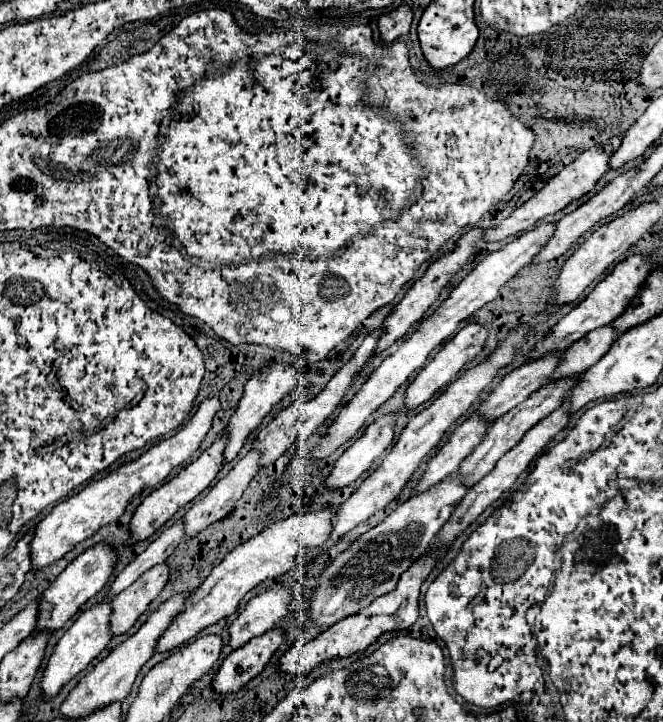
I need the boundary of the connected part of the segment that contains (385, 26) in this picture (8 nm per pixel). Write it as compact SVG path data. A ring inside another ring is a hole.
M400 5L388 13L382 13L378 19L382 41L392 43L400 35L406 35L410 31L412 23L412 9L408 5Z

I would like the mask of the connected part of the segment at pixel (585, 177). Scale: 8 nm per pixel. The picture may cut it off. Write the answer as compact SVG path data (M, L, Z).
M614 137L606 143L598 143L594 147L590 147L588 151L584 151L574 163L570 163L568 167L564 167L558 175L554 175L532 199L528 199L522 207L518 207L510 217L506 217L502 223L490 227L484 235L484 241L504 241L506 237L510 235L516 235L516 233L522 233L522 231L528 231L534 227L534 223L538 223L540 219L544 219L546 215L552 215L552 213L558 213L562 211L566 205L570 205L572 201L584 197L586 193L590 193L596 185L596 181L608 171L608 159L612 157L612 153L620 147L620 141L622 137Z

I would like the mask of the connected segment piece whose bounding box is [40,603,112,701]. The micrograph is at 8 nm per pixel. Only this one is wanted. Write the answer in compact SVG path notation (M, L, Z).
M102 603L102 605L94 605L86 611L82 611L82 615L72 623L72 627L60 637L60 641L56 643L48 663L46 663L46 669L44 669L44 675L42 675L42 681L40 681L40 689L42 689L42 697L48 701L52 697L56 697L60 693L60 689L70 681L74 679L78 673L82 673L102 651L104 647L110 643L112 635L110 635L110 629L108 629L108 617L110 617L110 603Z

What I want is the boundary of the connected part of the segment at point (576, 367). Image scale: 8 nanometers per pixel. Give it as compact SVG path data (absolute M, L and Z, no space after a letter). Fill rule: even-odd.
M600 327L588 333L584 339L576 341L564 355L564 365L552 373L552 381L556 377L576 377L594 363L600 361L600 357L610 349L610 345L616 341L618 333L614 327Z

